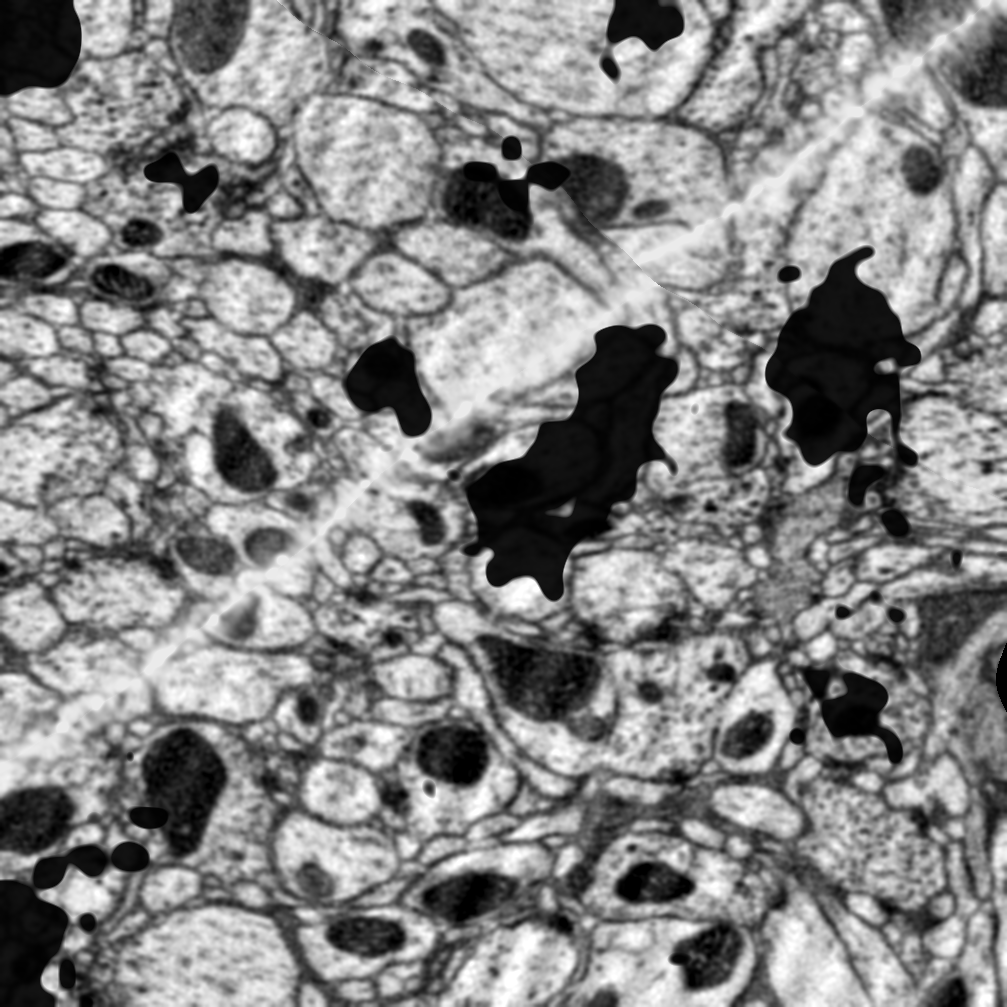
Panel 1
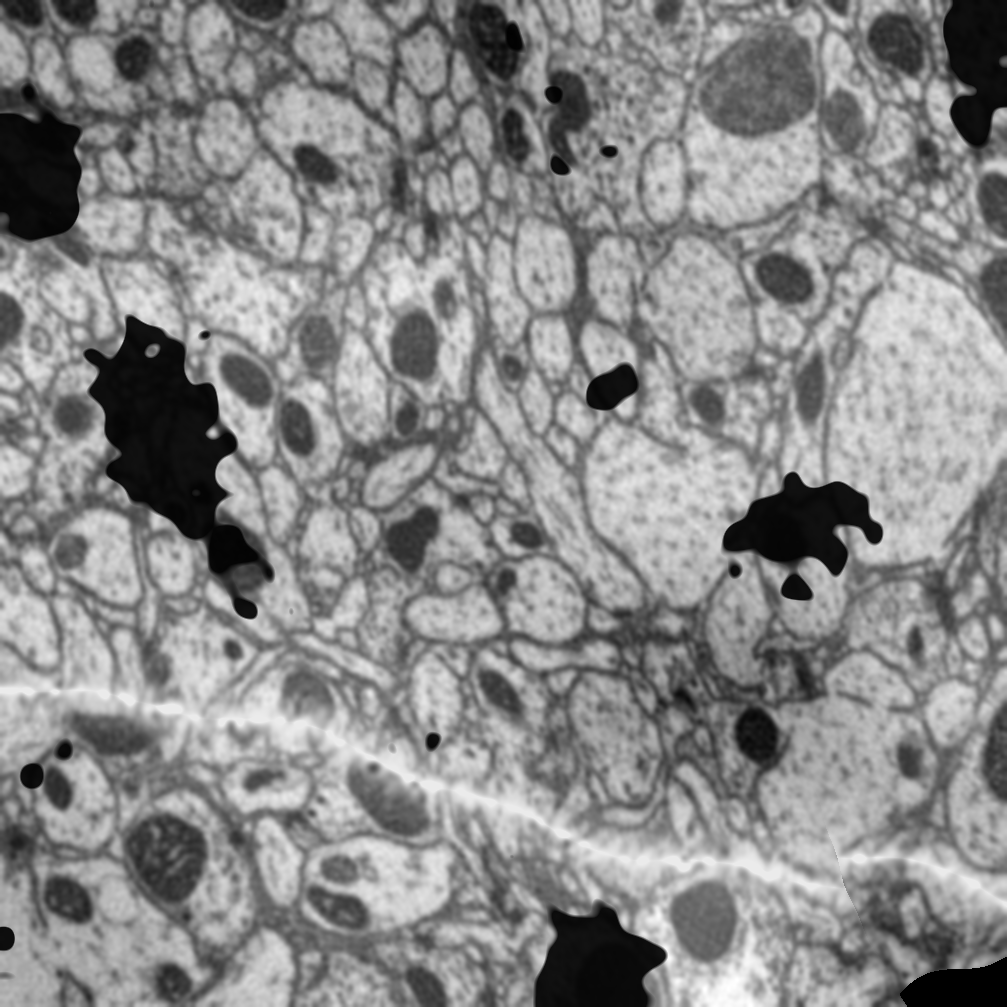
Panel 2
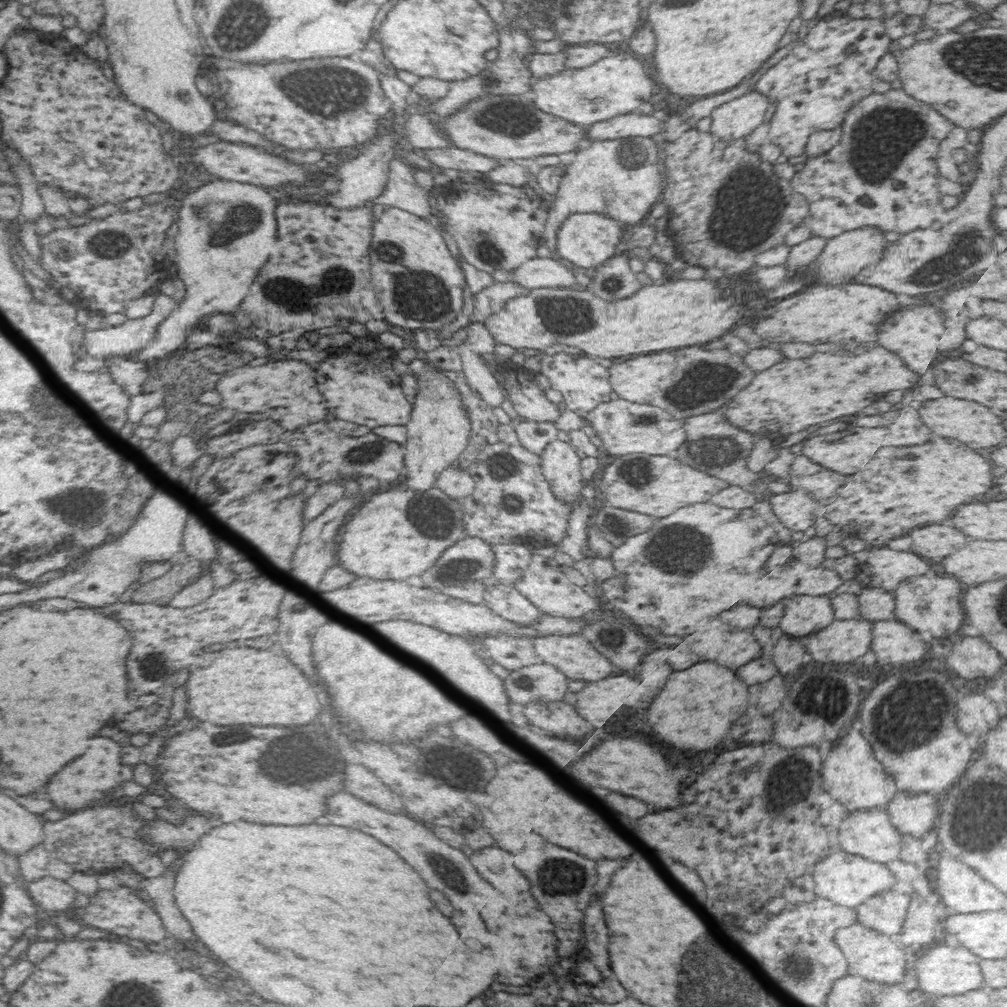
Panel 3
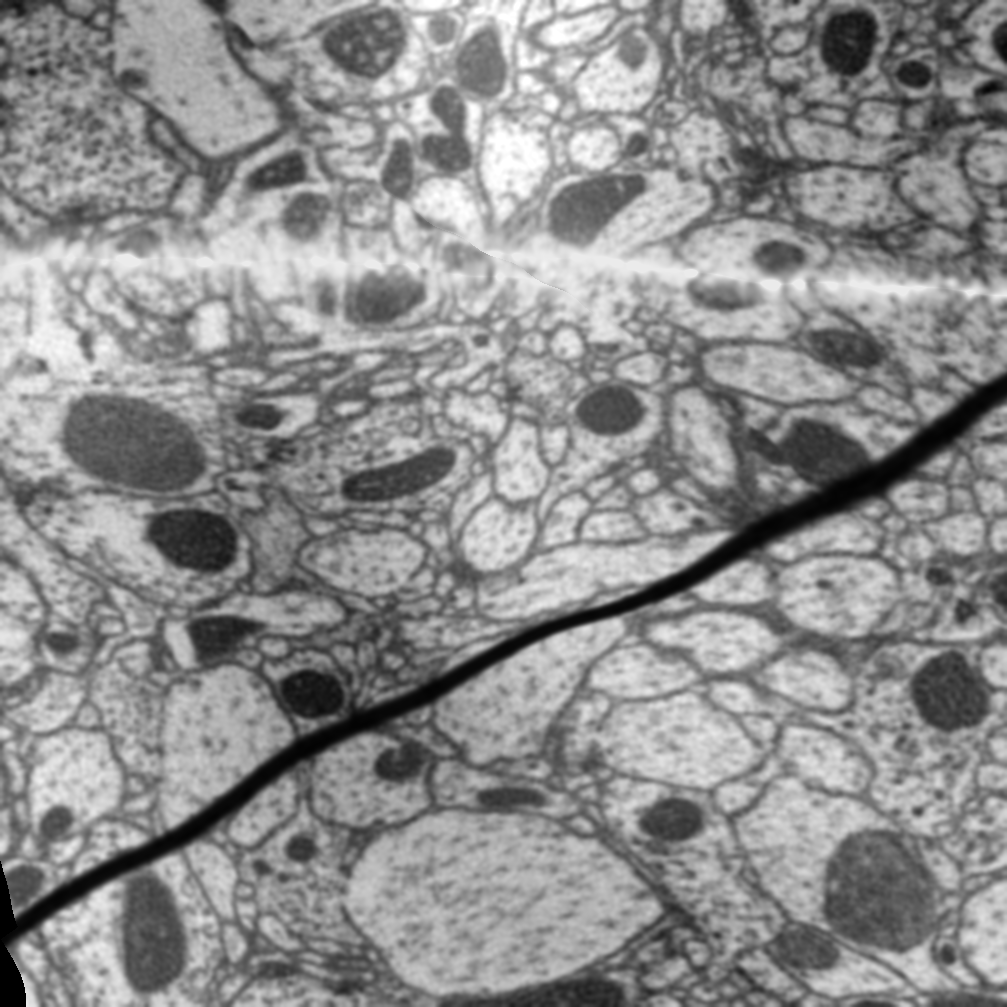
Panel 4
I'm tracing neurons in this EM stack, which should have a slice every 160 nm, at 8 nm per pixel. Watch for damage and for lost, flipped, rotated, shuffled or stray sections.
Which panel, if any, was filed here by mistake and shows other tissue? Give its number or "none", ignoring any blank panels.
none

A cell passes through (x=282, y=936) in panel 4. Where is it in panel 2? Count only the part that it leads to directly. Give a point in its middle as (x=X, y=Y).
(x=974, y=642)

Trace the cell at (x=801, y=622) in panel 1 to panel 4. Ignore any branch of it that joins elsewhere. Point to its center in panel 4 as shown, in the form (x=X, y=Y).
(x=278, y=235)

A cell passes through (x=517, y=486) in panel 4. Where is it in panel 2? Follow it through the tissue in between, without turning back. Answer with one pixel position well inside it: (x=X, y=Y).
(x=465, y=616)

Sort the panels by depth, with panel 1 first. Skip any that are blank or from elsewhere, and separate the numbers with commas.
1, 3, 2, 4

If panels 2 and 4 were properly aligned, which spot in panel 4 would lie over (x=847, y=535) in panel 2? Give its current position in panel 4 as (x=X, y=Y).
(x=394, y=825)

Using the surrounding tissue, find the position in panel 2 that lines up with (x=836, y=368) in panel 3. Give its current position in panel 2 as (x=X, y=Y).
(x=190, y=273)

